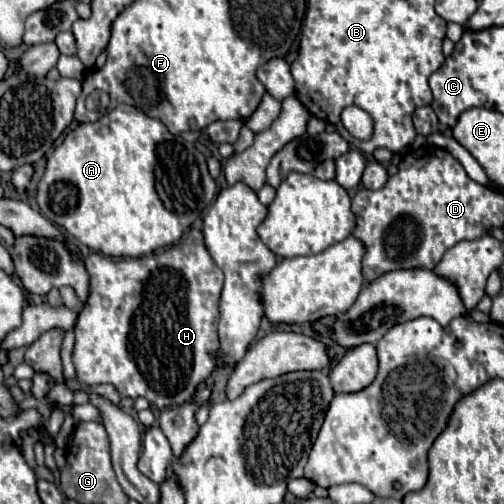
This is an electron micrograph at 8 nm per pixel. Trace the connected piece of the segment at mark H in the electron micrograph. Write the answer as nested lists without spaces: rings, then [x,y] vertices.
[[[191,229],[183,241],[179,241],[177,245],[169,247],[167,251],[163,251],[159,255],[139,257],[139,259],[109,259],[109,257],[103,257],[99,253],[91,253],[85,259],[85,267],[87,267],[87,273],[91,277],[91,289],[89,289],[89,299],[87,299],[87,303],[85,303],[83,311],[79,313],[79,319],[75,323],[77,341],[75,341],[75,349],[73,349],[73,365],[77,371],[77,379],[85,385],[113,383],[121,395],[127,395],[131,399],[145,397],[149,403],[157,405],[159,409],[179,407],[185,401],[189,401],[191,395],[195,393],[197,385],[213,373],[213,369],[217,365],[217,351],[219,351],[217,323],[219,323],[219,295],[223,289],[223,271],[219,271],[219,267],[215,267],[215,261],[211,259],[207,247],[203,245],[201,229]]]

